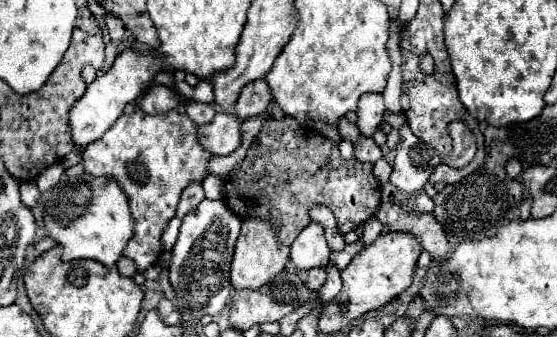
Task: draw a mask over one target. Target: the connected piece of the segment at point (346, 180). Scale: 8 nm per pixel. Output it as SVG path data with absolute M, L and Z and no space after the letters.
M267 117L251 149L247 151L243 165L237 165L235 171L229 175L229 181L225 183L223 201L241 219L259 217L263 221L271 221L275 225L277 239L285 245L291 245L297 233L307 225L309 221L307 213L315 205L325 205L333 211L339 233L353 231L357 225L369 221L381 203L381 185L373 175L371 163L363 163L361 169L349 169L349 161L341 157L339 145L335 141L321 137L317 131L309 127L295 127L295 129L283 131L283 119L277 121L273 117Z

